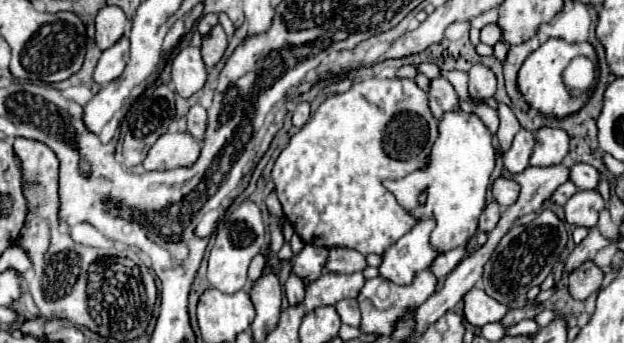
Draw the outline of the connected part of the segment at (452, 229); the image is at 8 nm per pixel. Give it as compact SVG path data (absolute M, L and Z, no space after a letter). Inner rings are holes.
M464 110L446 112L442 120L438 120L438 138L432 144L432 150L428 154L428 164L420 170L414 170L412 174L400 178L400 180L384 180L382 184L396 196L398 204L416 220L434 220L436 228L432 230L430 244L436 252L448 252L458 246L466 246L468 240L478 230L478 216L484 210L484 198L490 184L490 174L494 170L494 146L492 146L492 134L482 124L482 120L476 114L468 114ZM420 194L426 194L426 202L420 202Z

